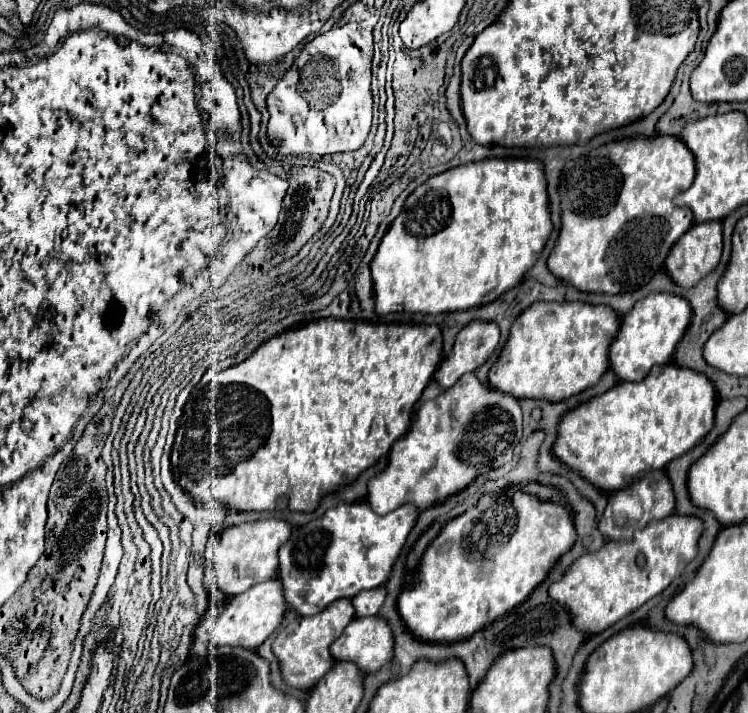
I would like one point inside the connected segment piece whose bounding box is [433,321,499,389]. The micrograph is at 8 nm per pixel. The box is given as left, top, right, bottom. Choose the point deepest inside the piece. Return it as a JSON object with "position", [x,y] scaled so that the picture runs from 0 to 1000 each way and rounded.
{"position":[635,481]}

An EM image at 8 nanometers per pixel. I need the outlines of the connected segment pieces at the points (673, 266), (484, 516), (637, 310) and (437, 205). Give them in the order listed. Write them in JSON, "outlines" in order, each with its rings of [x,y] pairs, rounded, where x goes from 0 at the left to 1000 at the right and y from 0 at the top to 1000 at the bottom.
{"outlines":[[[[964,310],[929,313],[910,338],[900,344],[894,363],[889,363],[889,374],[905,400],[926,403],[926,397],[959,374],[967,352],[964,330]]],[[[672,686],[672,691],[648,691],[643,694],[640,705],[622,717],[619,722],[608,725],[606,731],[600,731],[595,736],[595,742],[587,748],[587,753],[571,767],[566,784],[563,784],[563,792],[560,792],[560,820],[555,823],[547,823],[541,826],[533,840],[531,840],[531,854],[533,854],[533,863],[536,868],[541,871],[541,877],[547,879],[549,888],[555,888],[560,896],[566,899],[582,899],[582,902],[608,902],[608,899],[619,899],[619,896],[627,896],[632,888],[648,882],[651,877],[656,877],[664,865],[675,863],[678,857],[683,857],[686,851],[691,851],[694,846],[699,846],[707,832],[731,809],[731,804],[739,798],[739,792],[745,790],[745,784],[761,773],[761,767],[766,767],[771,750],[769,750],[769,734],[766,734],[766,722],[761,714],[755,714],[753,708],[747,705],[739,705],[739,703],[723,703],[707,691],[699,691],[694,686]]],[[[868,411],[833,445],[830,464],[814,492],[817,518],[833,534],[857,534],[873,512],[897,509],[900,492],[921,459],[921,447],[921,425],[916,425],[913,417],[897,411]]],[[[651,220],[574,248],[544,276],[539,296],[523,313],[496,366],[501,436],[507,442],[528,436],[598,439],[651,428],[699,394],[737,324],[731,251],[723,226]]]]}

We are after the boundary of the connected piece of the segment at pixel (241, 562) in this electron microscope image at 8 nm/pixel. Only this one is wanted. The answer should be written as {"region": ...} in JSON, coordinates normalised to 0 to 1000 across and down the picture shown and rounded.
{"region":[[[349,728],[303,739],[290,753],[290,767],[282,784],[282,804],[279,798],[274,801],[274,820],[290,823],[301,835],[311,837],[344,818],[368,812],[373,798],[370,773],[376,770],[376,764],[384,762],[386,750],[389,750],[389,734],[378,728]]]}

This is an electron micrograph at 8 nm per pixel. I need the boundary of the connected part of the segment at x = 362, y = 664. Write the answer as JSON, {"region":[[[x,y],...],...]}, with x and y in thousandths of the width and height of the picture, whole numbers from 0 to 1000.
{"region":[[[501,863],[493,868],[475,865],[461,888],[445,902],[443,913],[451,927],[472,927],[493,947],[523,930],[525,907],[528,893],[520,874]]]}

